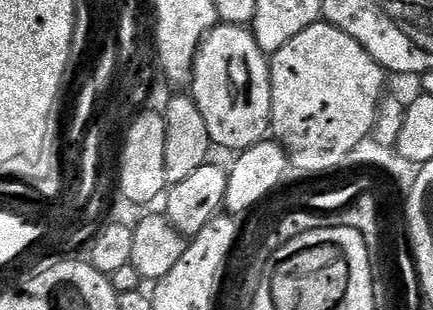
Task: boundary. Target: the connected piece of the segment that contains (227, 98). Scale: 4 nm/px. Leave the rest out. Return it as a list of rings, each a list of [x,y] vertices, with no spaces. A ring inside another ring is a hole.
[[[224,24],[211,29],[195,56],[195,71],[189,81],[189,96],[205,118],[209,138],[216,149],[228,148],[231,154],[252,148],[268,135],[271,127],[271,65],[268,53],[261,50],[254,31],[242,24]]]

